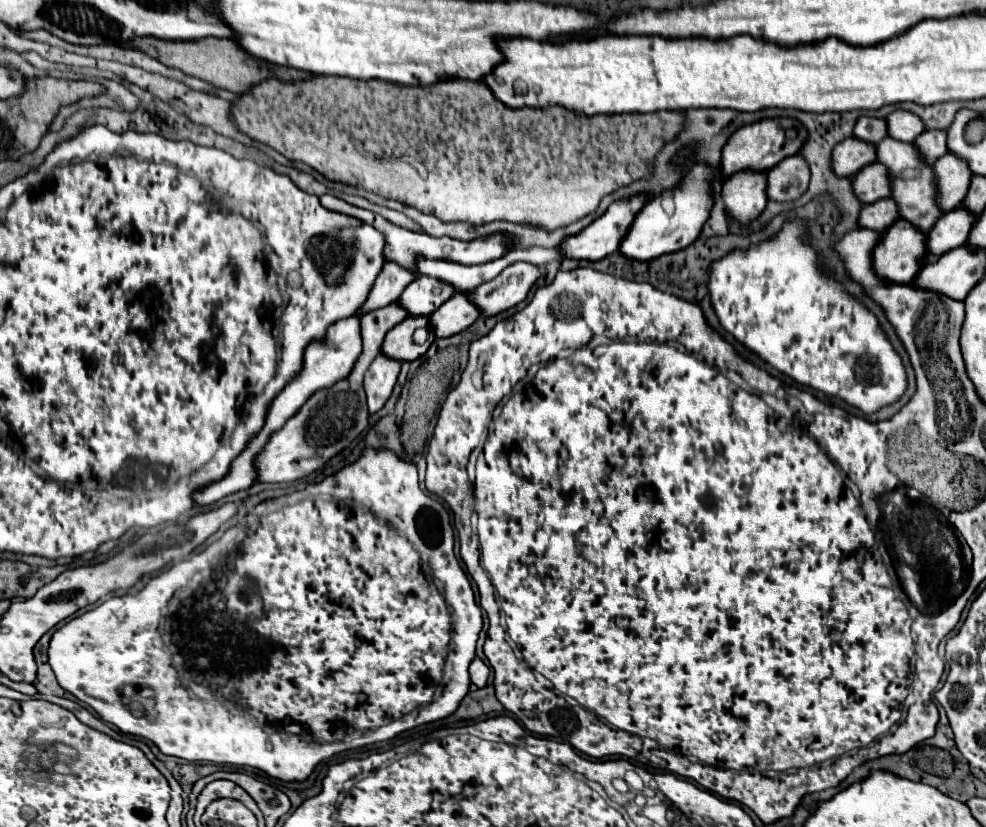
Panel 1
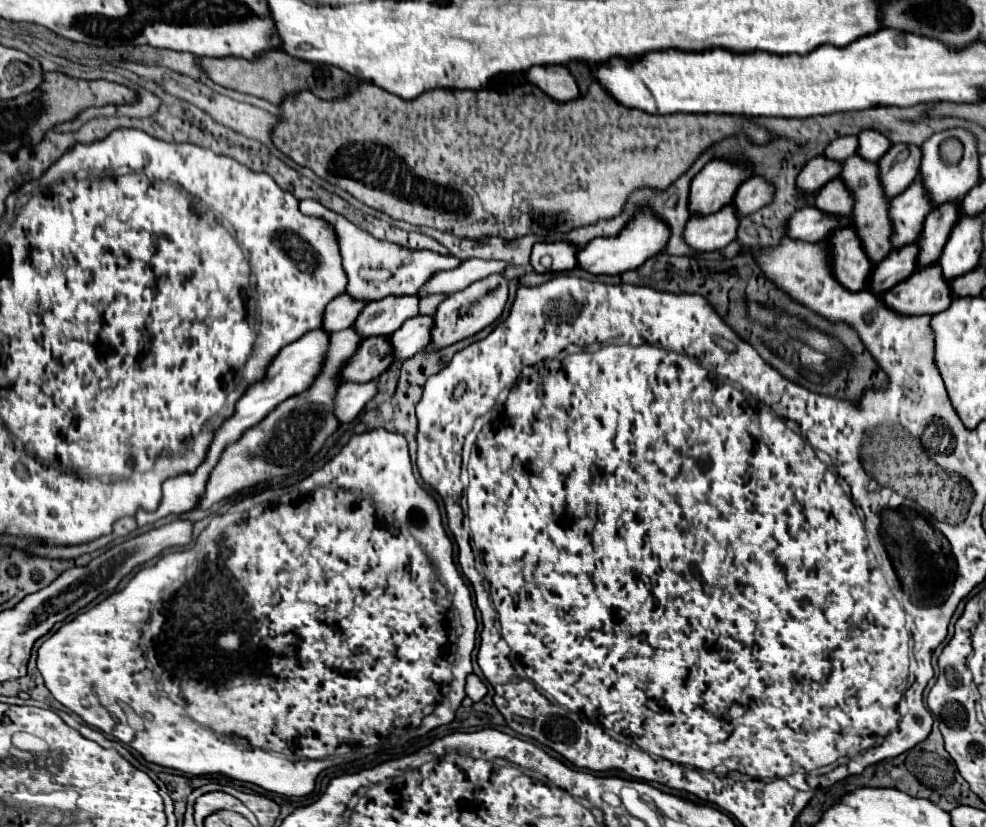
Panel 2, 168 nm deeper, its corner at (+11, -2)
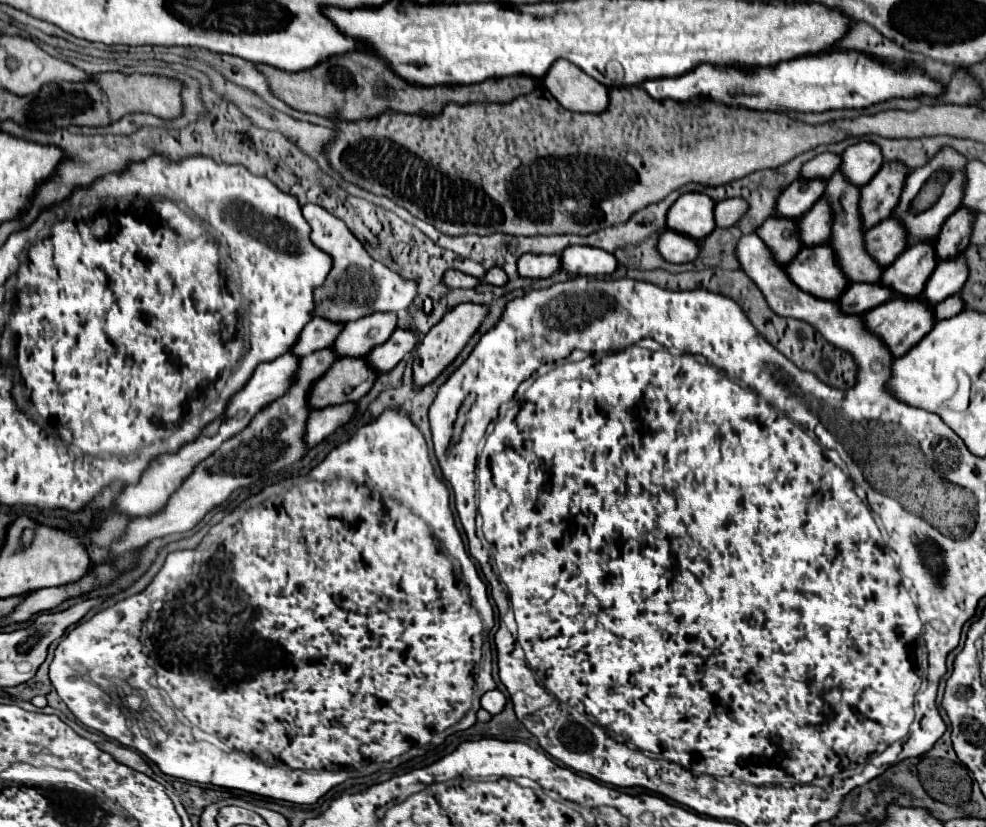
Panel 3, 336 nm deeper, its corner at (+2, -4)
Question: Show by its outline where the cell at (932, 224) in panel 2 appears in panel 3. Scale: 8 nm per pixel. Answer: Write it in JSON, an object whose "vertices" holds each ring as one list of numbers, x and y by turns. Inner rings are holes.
{"vertices":[[934,244,908,246,890,268,882,270,882,284,890,284,894,294,916,298,922,294,926,280,936,268]]}

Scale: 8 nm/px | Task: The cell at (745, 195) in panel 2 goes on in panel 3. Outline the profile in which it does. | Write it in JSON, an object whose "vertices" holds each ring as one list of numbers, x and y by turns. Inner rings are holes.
{"vertices":[[728,198,714,206,714,224,720,228,734,226,740,216,748,210,748,204,742,198]]}

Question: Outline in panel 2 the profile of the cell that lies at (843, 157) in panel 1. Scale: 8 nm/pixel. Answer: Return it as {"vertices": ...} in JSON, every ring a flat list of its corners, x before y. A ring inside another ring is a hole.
{"vertices":[[815,156,801,170,801,174,797,178,797,186,803,192,821,190,829,180,837,178,837,170,841,170,841,162,837,162,837,160,829,162,829,158,825,158,825,156]]}

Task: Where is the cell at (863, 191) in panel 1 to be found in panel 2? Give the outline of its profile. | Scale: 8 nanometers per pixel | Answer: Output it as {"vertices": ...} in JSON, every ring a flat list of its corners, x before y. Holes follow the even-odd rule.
{"vertices":[[835,178,819,190,815,206,823,212,845,216,849,214,849,210,853,210,853,196,849,194,849,190,845,190,845,182,841,182,841,178]]}

